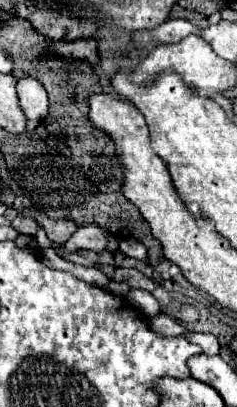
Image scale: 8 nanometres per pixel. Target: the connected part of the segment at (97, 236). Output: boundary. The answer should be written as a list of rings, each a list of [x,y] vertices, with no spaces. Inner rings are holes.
[[[88,223],[78,227],[78,231],[68,239],[64,249],[66,253],[74,253],[78,249],[102,251],[106,245],[108,245],[108,235],[102,231],[102,227],[98,227],[96,223]]]

